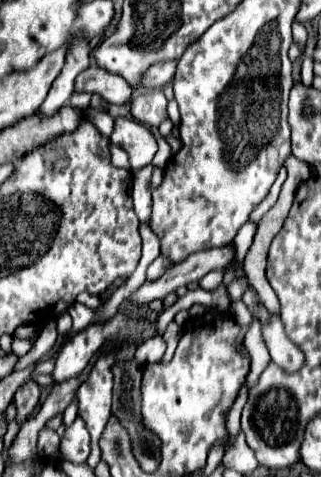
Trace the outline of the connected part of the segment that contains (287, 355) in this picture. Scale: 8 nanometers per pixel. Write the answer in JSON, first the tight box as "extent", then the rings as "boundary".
{"extent":[262,313,302,373],"boundary":[[[276,313],[270,315],[266,323],[262,323],[262,337],[268,347],[268,353],[274,363],[282,365],[288,373],[302,367],[302,353],[300,349],[286,337],[284,325]]]}

